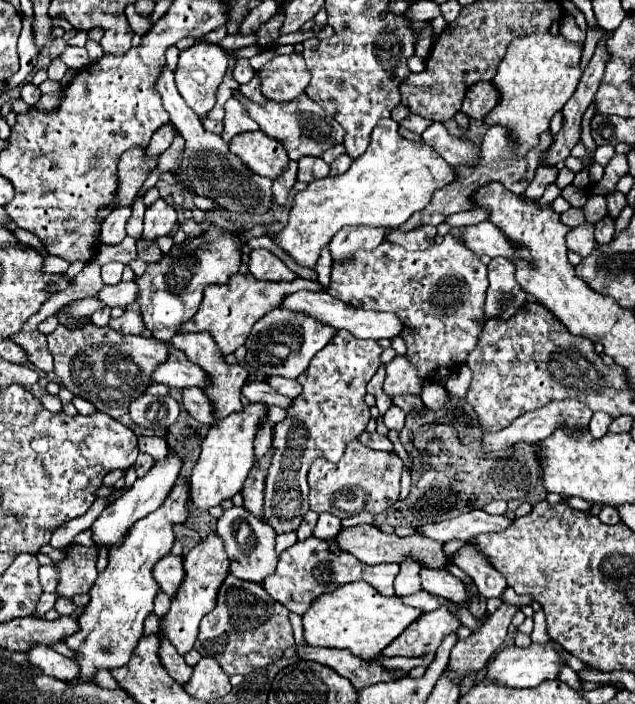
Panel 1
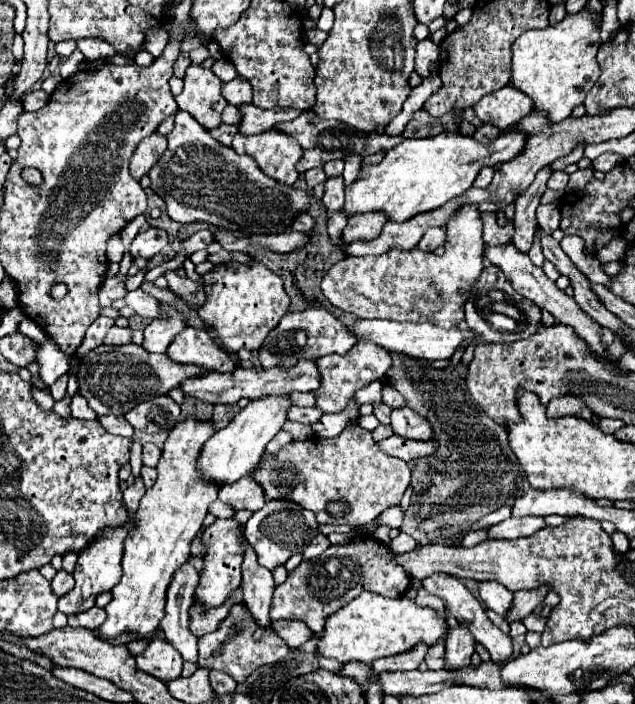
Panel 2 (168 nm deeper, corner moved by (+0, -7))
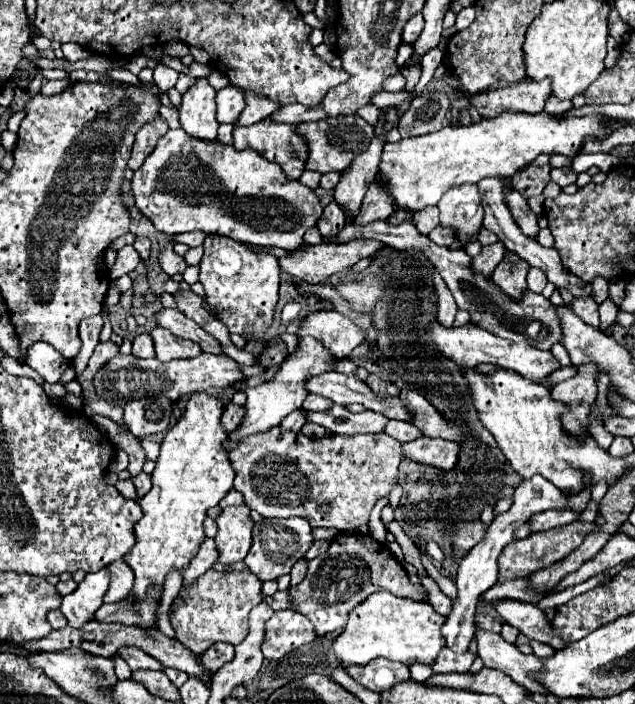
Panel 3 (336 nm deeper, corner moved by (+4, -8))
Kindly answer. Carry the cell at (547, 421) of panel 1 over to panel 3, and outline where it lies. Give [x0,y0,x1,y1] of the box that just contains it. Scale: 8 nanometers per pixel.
[551,363,599,403]

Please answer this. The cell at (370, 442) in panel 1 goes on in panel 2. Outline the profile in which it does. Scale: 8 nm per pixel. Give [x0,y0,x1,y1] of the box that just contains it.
[377,436,433,460]

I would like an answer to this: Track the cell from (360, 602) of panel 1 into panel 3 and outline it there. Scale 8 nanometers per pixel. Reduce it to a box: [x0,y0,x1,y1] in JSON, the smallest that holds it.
[335,591,445,665]

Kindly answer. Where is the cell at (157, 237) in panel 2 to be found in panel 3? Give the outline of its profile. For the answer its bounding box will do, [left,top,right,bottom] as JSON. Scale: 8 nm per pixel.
[109,245,141,279]

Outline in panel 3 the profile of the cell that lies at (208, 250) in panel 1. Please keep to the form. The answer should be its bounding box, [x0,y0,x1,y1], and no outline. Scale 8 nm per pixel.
[133,333,155,359]

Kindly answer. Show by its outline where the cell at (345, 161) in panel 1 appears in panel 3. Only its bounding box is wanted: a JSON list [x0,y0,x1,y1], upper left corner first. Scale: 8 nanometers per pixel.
[317,203,345,239]

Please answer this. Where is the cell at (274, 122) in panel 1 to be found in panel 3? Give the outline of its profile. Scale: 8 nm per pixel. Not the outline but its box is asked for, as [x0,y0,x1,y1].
[299,115,373,173]

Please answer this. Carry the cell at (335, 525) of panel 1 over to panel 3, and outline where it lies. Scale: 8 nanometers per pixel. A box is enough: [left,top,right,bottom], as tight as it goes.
[291,559,307,587]

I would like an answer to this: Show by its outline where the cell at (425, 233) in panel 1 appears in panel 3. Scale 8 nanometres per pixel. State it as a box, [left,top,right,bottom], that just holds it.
[429,225,457,247]

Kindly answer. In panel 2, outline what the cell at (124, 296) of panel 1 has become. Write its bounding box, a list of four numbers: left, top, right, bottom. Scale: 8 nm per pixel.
[123,288,159,318]

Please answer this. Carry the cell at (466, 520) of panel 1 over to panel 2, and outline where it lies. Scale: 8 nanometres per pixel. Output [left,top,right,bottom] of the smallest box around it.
[487,516,545,540]

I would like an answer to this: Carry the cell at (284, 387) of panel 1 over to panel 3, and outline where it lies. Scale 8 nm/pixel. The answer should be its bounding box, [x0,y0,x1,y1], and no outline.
[303,395,333,411]

